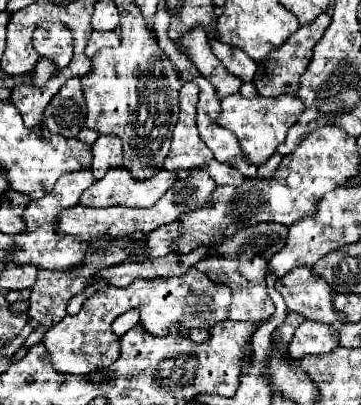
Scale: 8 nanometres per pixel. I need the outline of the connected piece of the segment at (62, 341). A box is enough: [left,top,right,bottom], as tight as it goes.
[44,267,232,375]

